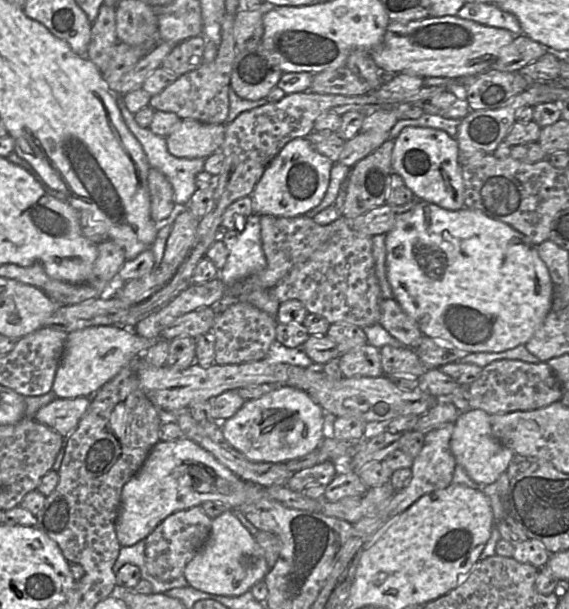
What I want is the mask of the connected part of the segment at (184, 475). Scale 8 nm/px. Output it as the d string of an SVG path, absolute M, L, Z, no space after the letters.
M185 436L174 441L158 441L142 467L123 486L115 523L116 536L121 546L132 546L145 539L160 522L176 511L206 501L221 502L235 509L246 501L268 495L289 508L320 512L320 500L292 491L286 485L263 487L243 480Z

